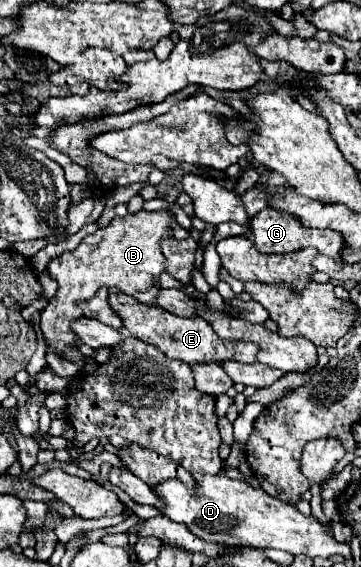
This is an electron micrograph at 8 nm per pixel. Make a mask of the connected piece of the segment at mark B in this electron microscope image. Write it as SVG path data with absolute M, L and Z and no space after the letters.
M170 208L154 212L140 210L128 216L114 216L106 228L88 234L76 250L64 252L48 264L50 276L58 282L58 290L48 300L48 306L40 316L46 348L54 348L58 358L66 358L66 348L78 348L78 336L72 330L72 322L84 318L78 302L92 300L92 296L102 286L114 286L120 292L138 298L142 304L156 304L156 296L162 290L160 274L166 272L160 242L166 236L174 236L174 228L170 224L172 220L176 220L176 214Z

